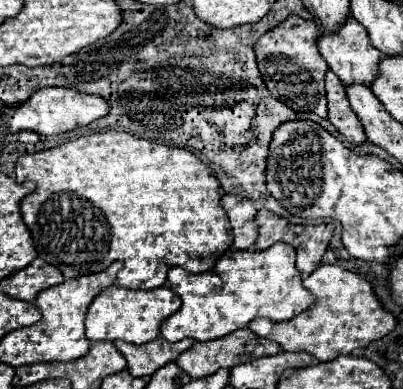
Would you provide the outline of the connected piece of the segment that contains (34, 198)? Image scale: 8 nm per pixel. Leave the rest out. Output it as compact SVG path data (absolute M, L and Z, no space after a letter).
M102 131L102 133L94 133L88 137L80 137L76 141L64 143L60 147L52 147L46 151L38 151L32 155L22 155L16 163L16 181L36 181L36 189L26 195L20 203L20 213L22 219L26 223L26 227L32 233L32 241L34 247L38 251L38 255L48 261L50 265L56 265L56 269L60 269L64 273L64 277L78 277L78 275L86 275L86 273L98 273L104 271L112 261L122 261L124 269L120 269L116 283L120 287L128 287L128 289L156 289L162 287L166 281L166 273L172 265L178 265L190 273L204 273L210 271L216 263L216 259L232 247L232 235L230 235L230 223L228 217L220 205L220 183L216 179L216 175L212 173L212 169L202 163L198 159L198 155L194 155L188 149L180 149L180 147L168 147L168 145L158 145L152 143L148 139L142 137L134 137L128 133L120 133L120 131Z

